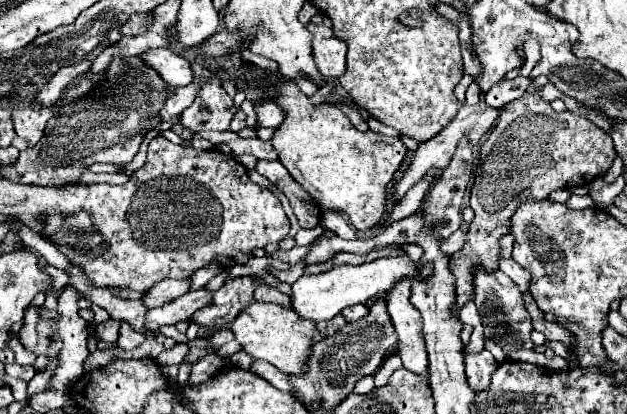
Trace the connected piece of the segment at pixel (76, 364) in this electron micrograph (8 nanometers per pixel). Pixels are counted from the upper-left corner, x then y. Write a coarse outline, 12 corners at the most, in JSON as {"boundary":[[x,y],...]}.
{"boundary":[[72,285],[58,297],[54,321],[64,345],[52,391],[84,373],[90,351],[86,321],[78,315],[82,295]]}

